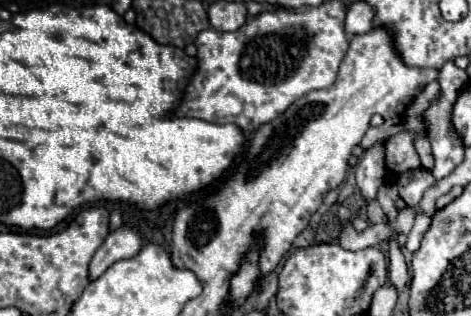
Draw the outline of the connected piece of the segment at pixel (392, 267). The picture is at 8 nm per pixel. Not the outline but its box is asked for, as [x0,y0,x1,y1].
[389,234,409,290]

